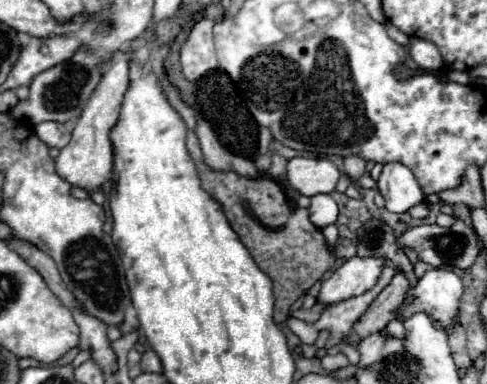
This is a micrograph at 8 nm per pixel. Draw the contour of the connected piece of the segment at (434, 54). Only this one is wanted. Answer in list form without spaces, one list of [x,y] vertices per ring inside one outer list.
[[[411,38],[409,54],[411,54],[411,58],[413,58],[423,70],[441,70],[441,68],[445,66],[439,50],[437,50],[435,44],[431,44],[429,40]]]

